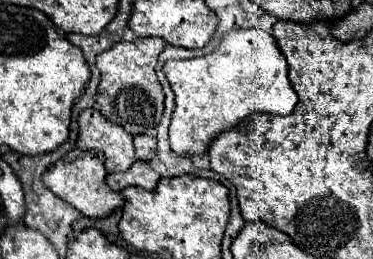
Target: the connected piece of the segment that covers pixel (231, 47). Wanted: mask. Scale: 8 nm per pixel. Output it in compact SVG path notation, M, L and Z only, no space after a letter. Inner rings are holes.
M259 28L229 30L211 54L193 60L169 60L163 72L175 92L169 140L173 152L181 156L205 154L217 134L253 112L285 116L297 104L297 94L287 78L283 52L275 38Z

